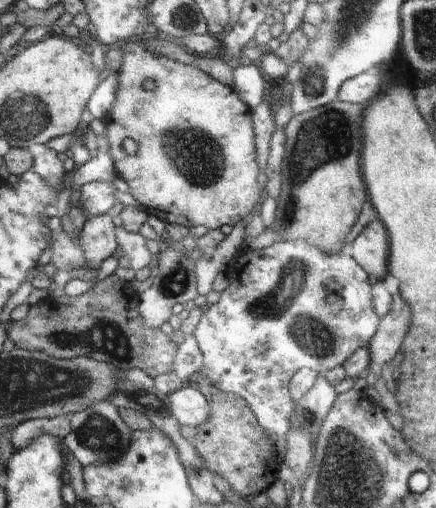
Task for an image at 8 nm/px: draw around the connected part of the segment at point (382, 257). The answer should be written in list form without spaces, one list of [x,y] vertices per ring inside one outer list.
[[[378,216],[360,231],[348,250],[370,276],[384,278],[388,274],[388,238]]]

